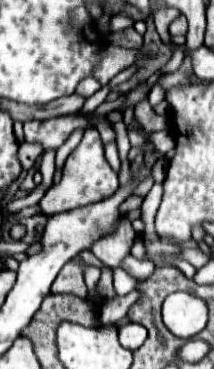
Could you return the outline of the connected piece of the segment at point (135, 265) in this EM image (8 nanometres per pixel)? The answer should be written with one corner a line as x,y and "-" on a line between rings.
127,256
127,258
123,260
121,268
123,268
127,274
131,274
133,278
137,278
139,282
145,282
145,280
153,274
155,264
149,262
149,260
137,260
137,258
133,258
133,256

